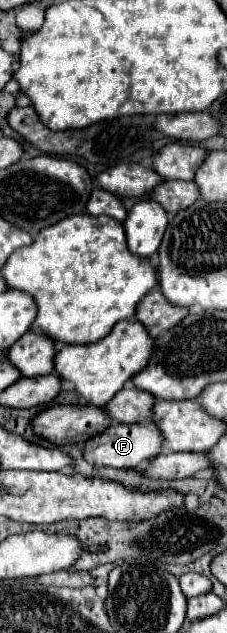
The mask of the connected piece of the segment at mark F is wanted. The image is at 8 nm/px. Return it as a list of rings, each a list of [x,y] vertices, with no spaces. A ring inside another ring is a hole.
[[[113,423],[107,431],[101,435],[95,435],[85,443],[85,459],[95,465],[109,465],[109,467],[139,467],[143,461],[151,461],[161,453],[163,435],[155,425],[141,423],[141,425],[125,425],[125,423]]]

